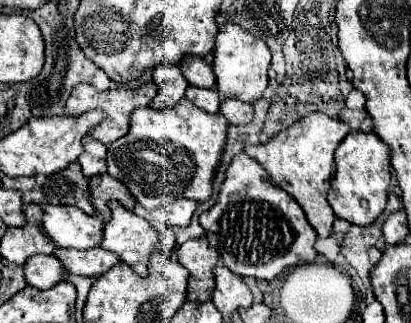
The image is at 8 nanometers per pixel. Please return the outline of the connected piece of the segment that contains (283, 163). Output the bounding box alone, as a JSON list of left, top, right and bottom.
[244,113,350,237]

